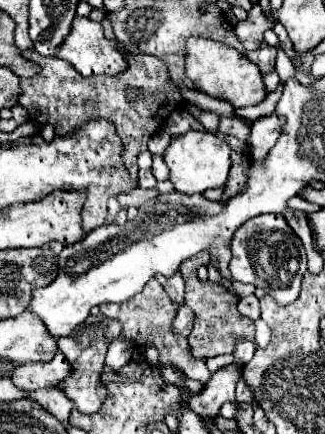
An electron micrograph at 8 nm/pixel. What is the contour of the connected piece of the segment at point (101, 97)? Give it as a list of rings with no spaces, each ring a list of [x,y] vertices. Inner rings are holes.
[[[22,51],[22,55],[42,67],[42,71],[32,79],[20,79],[22,95],[18,103],[28,111],[30,121],[38,121],[38,125],[54,123],[58,135],[72,133],[78,125],[104,117],[116,125],[116,131],[124,143],[124,163],[130,173],[134,187],[138,185],[138,155],[146,151],[148,137],[160,131],[166,119],[180,109],[182,95],[178,87],[172,83],[168,75],[168,67],[164,61],[152,55],[138,55],[136,63],[124,73],[112,77],[82,77],[68,61],[60,61],[58,57],[42,57],[36,51]]]

